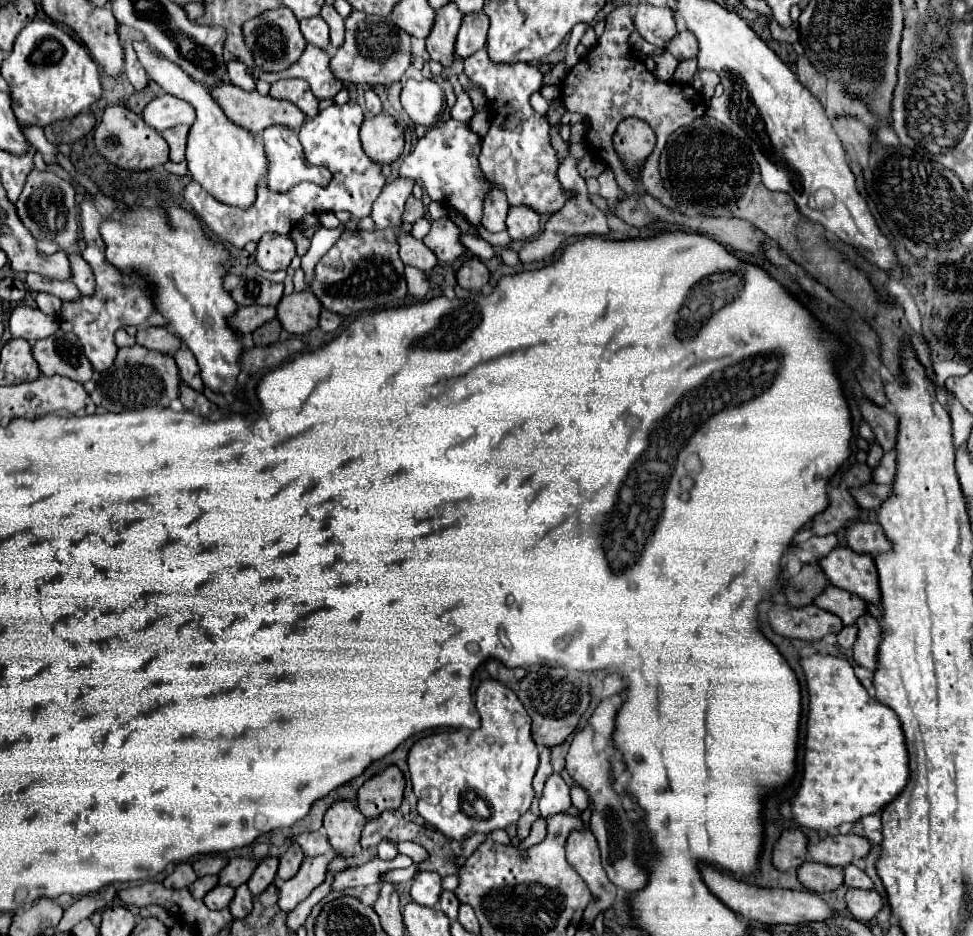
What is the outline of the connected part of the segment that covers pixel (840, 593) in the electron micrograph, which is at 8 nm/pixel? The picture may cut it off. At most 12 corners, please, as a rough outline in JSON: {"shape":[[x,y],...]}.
{"shape":[[835,585],[813,601],[845,625],[863,615],[865,601]]}

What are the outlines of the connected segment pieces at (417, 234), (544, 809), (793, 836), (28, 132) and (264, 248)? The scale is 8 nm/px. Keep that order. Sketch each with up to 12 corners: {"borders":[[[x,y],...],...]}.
{"borders":[[[421,217],[413,223],[413,235],[415,239],[423,239],[429,231],[427,217]],[[553,773],[539,799],[541,817],[571,807],[569,787]],[[785,829],[773,845],[771,863],[779,871],[807,861],[801,829]],[[21,125],[23,135],[43,153],[49,165],[55,165],[57,147],[51,145],[41,127]],[[267,233],[255,261],[263,271],[287,269],[295,255],[291,237]]]}

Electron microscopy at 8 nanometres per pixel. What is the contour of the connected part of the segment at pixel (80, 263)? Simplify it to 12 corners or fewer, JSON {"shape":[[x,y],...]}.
{"shape":[[69,255],[73,283],[83,295],[95,293],[91,267],[81,255]]}

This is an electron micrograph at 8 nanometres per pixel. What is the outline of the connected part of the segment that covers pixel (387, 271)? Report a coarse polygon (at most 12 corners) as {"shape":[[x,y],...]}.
{"shape":[[345,229],[313,295],[341,317],[403,307],[397,237]]}

